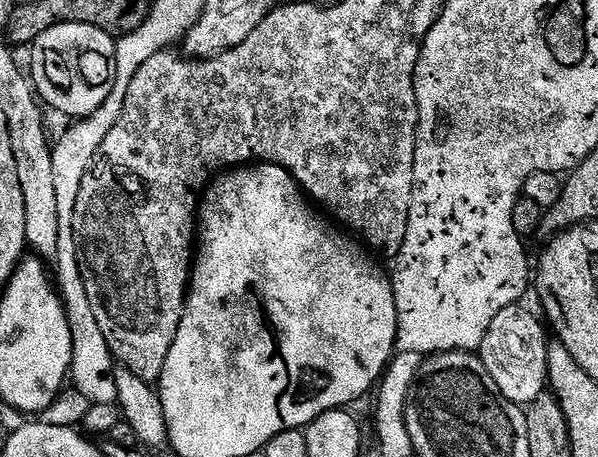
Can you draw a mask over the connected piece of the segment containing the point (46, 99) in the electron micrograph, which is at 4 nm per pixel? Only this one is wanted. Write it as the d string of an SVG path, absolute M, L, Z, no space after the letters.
M60 23L47 33L43 33L31 45L33 51L33 71L31 78L34 88L46 108L54 107L61 115L80 117L95 113L99 105L107 101L113 88L113 58L117 48L114 36L103 29L95 29L95 25L79 25L78 23Z

